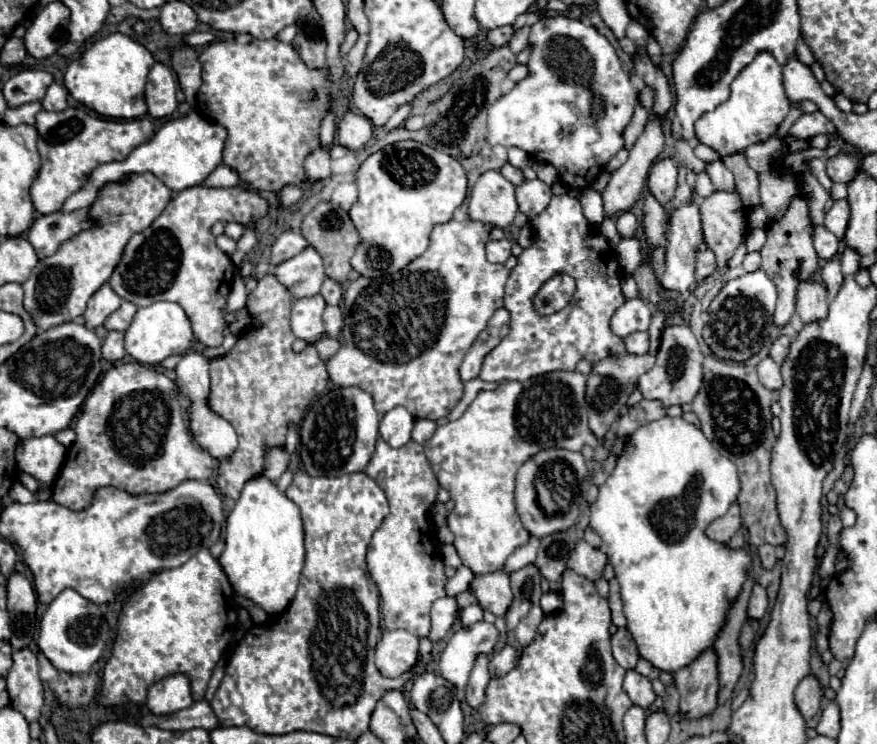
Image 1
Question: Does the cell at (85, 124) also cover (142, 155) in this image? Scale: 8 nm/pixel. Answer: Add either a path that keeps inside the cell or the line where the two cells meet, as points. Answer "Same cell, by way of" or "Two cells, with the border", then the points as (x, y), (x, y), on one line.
Two cells, with the border (64, 203), (69, 196), (78, 192), (86, 184), (90, 173), (97, 166), (126, 160), (137, 146), (151, 139), (155, 131)

